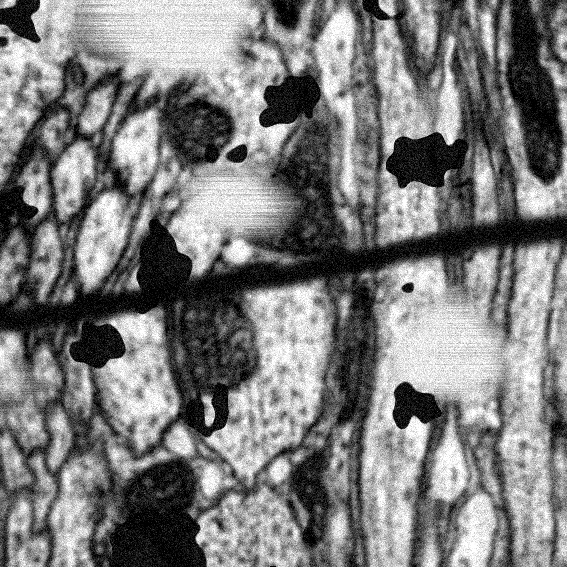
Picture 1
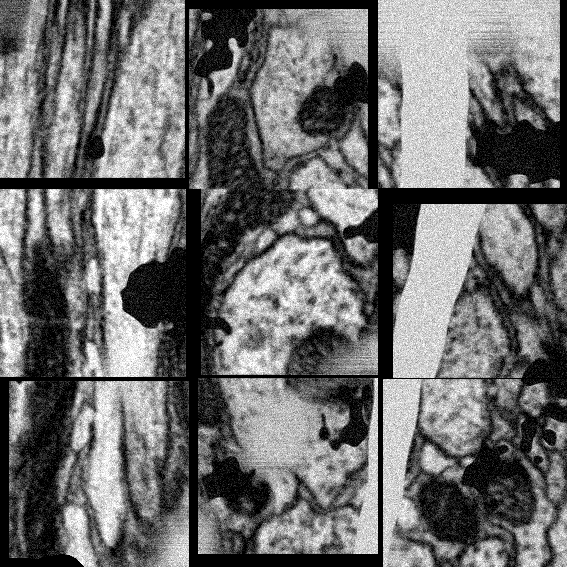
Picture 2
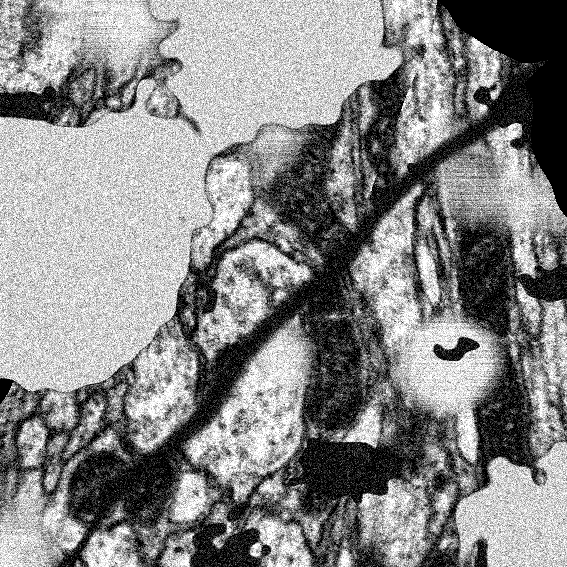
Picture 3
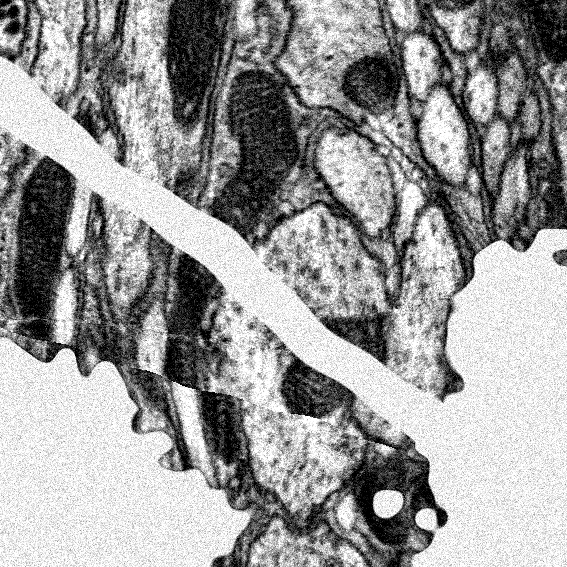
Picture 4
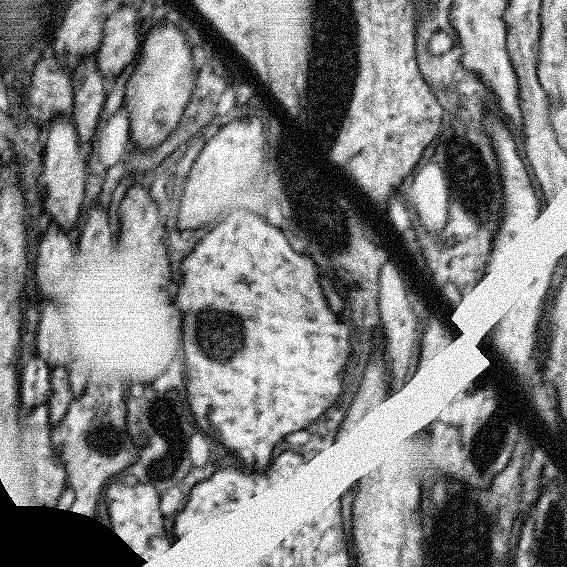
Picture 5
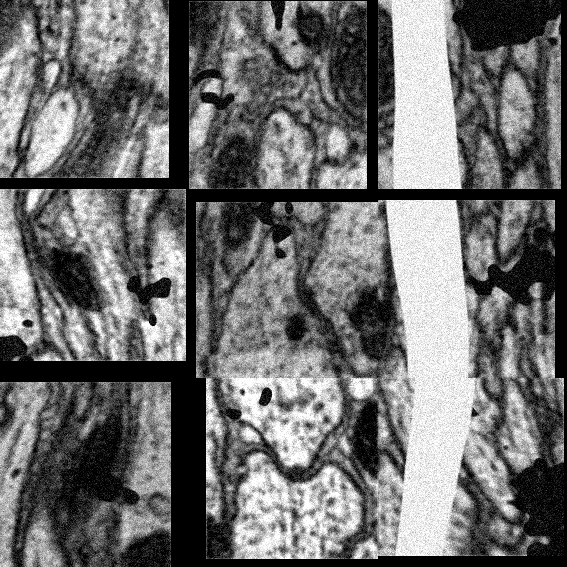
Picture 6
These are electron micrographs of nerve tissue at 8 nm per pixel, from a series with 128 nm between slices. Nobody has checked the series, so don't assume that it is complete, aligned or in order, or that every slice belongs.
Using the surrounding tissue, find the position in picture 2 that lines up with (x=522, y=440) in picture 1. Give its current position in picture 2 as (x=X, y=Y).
(x=30, y=442)

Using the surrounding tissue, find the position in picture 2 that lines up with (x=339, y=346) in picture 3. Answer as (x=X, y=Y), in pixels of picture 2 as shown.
(x=178, y=356)

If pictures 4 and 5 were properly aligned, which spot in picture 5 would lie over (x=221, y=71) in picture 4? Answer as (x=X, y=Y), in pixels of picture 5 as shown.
(x=302, y=109)

